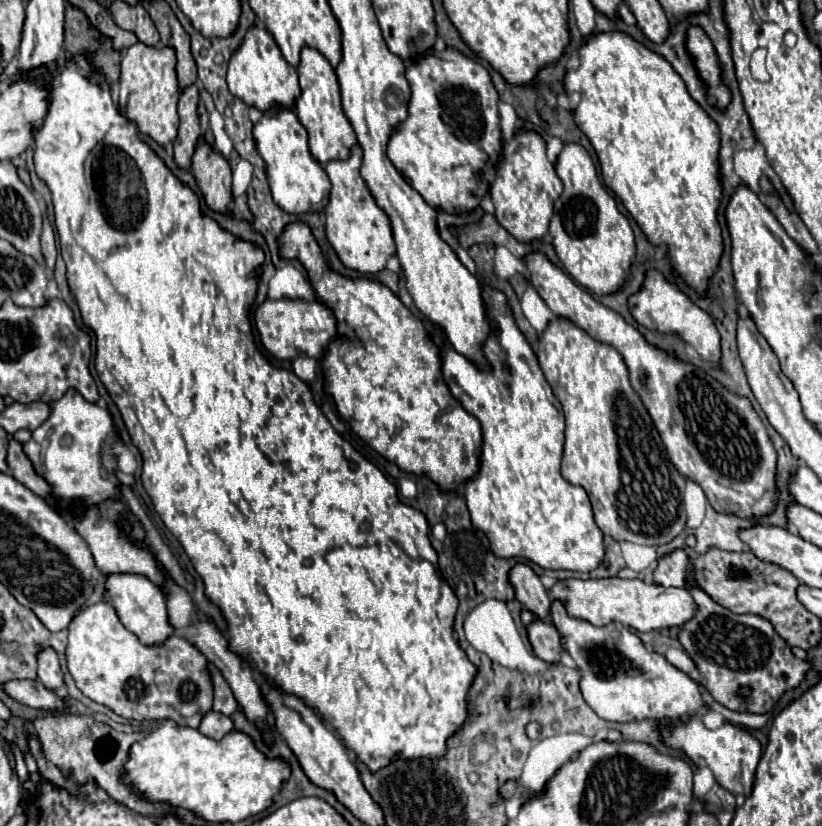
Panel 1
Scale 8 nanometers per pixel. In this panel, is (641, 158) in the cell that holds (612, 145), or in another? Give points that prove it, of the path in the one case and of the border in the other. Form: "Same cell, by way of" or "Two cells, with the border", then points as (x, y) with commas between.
Same cell, by way of (614, 155)

